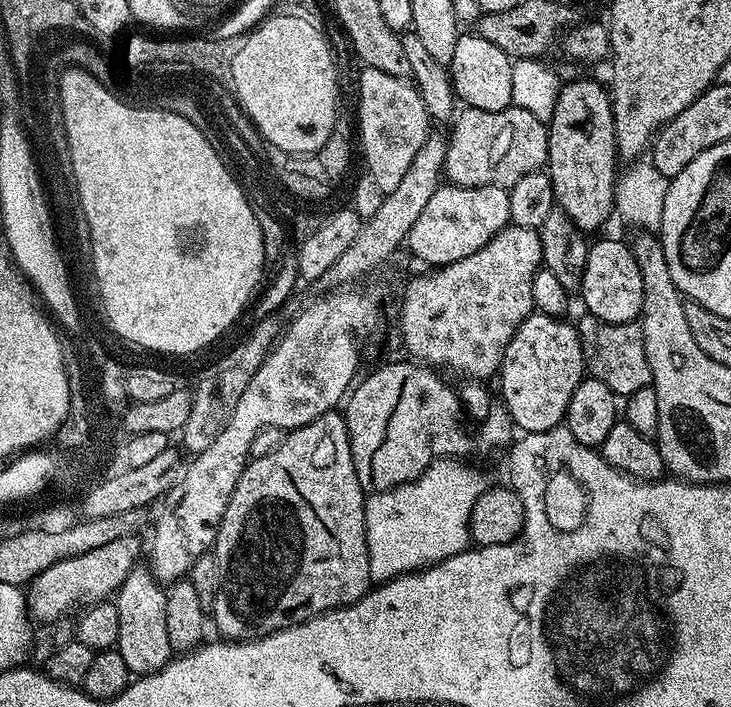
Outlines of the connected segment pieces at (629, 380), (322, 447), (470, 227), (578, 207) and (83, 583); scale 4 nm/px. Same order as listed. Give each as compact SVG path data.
M581 316L576 324L576 332L580 336L587 375L598 382L606 382L617 398L627 398L634 394L634 390L649 387L652 382L650 362L646 362L646 342L639 323L615 324L602 322L596 316Z
M333 410L322 414L318 418L314 418L314 422L304 424L301 428L293 428L287 433L282 442L282 446L278 446L278 450L274 450L274 454L266 454L257 460L249 459L248 463L244 465L242 474L238 478L238 486L234 486L234 494L230 498L230 502L226 506L226 514L222 514L222 522L216 531L216 543L214 551L216 553L216 561L218 562L218 570L220 571L220 589L218 590L218 598L212 603L210 609L210 616L216 619L216 628L220 631L219 635L229 642L238 640L256 640L260 636L268 636L271 632L277 632L283 628L289 628L295 624L306 622L315 616L321 616L324 612L333 612L335 608L344 608L347 604L358 602L369 590L373 587L374 581L370 574L370 562L368 561L368 547L366 546L366 538L364 537L364 502L366 493L364 488L358 482L358 474L354 470L354 458L350 454L350 438L348 437L348 427L344 421L343 415L339 411Z
M441 183L414 222L407 237L407 250L409 248L418 259L425 260L428 266L458 262L474 254L474 250L482 250L482 246L486 246L486 242L508 227L511 221L508 194L509 189L498 186L463 188L457 184Z
M572 80L563 85L558 94L558 102L554 106L554 114L551 120L547 121L548 126L548 162L546 171L548 177L552 179L552 189L556 195L556 204L563 209L564 212L570 214L570 218L578 227L581 232L585 234L592 234L595 228L600 228L608 220L608 215L613 215L614 201L616 198L616 181L618 179L618 168L616 172L616 164L618 165L618 153L616 151L616 135L614 134L614 114L612 113L612 97L609 89L604 88L596 80Z
M136 534L114 538L114 542L98 546L98 550L65 558L62 562L54 562L54 566L42 570L42 574L35 576L26 585L29 617L37 625L52 624L55 620L62 619L78 604L91 606L107 601L119 590L132 569L141 563L140 538Z

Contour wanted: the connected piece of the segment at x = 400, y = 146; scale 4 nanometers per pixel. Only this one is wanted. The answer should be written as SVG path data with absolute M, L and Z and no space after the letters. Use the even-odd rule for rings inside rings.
M372 68L361 69L358 80L358 118L360 120L360 140L366 160L365 169L367 173L374 176L374 180L383 192L391 190L402 181L403 175L414 161L414 156L426 142L430 129L430 117L419 90L411 79L394 78L394 74L382 74L381 71L372 74Z

